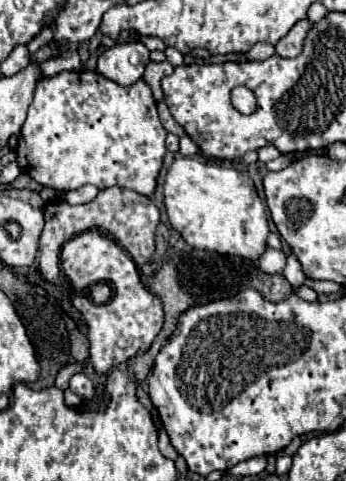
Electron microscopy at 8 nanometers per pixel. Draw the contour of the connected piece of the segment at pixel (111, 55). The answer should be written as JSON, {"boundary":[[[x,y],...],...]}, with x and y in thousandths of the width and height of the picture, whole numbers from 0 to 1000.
{"boundary":[[[408,85],[338,89],[280,123],[280,148],[344,177],[384,177],[413,160],[431,131],[431,102]]]}

